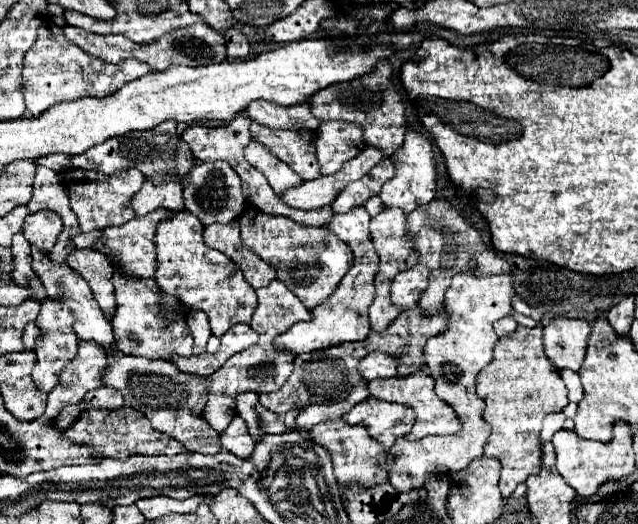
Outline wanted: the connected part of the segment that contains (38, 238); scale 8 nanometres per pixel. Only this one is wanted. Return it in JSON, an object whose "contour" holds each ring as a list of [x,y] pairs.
{"contour":[[[39,211],[25,217],[23,235],[25,239],[43,253],[49,253],[55,245],[57,235],[61,233],[61,217],[53,211]]]}

